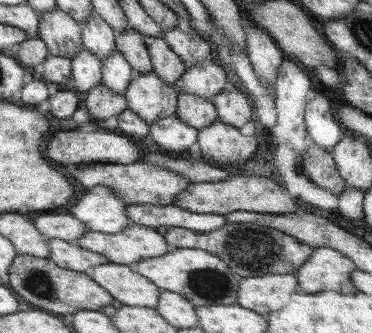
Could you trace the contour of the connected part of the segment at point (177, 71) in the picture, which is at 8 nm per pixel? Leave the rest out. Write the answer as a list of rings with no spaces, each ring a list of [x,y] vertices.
[[[142,36],[152,62],[152,71],[157,73],[163,81],[173,84],[179,82],[187,70],[182,57],[170,48],[162,37]]]

